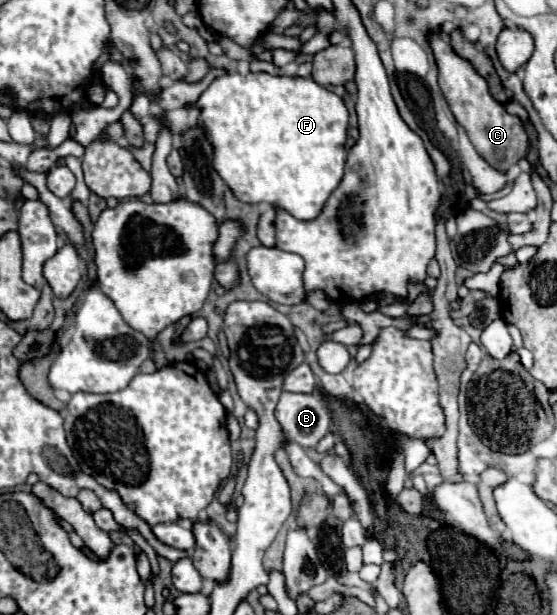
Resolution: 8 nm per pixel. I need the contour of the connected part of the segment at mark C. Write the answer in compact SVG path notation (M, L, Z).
M437 31L437 35L429 35L429 45L437 63L437 79L439 87L457 119L457 123L467 131L471 143L479 151L479 155L499 171L507 171L515 161L525 157L527 151L527 133L519 117L509 115L499 101L495 101L489 93L487 81L473 71L473 65L467 59L461 59L451 45L447 43L447 35Z

